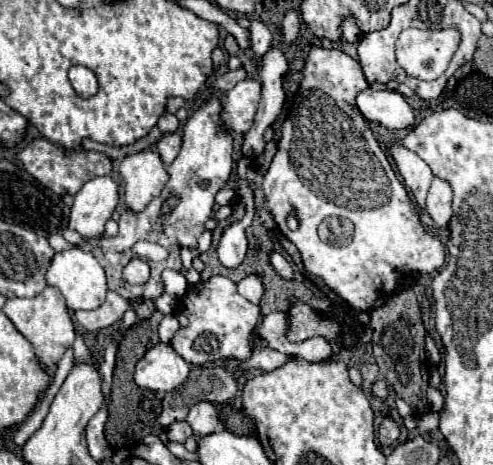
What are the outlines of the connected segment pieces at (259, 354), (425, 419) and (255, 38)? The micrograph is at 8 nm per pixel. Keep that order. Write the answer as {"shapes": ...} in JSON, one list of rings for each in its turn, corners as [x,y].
{"shapes":[[[[264,349],[264,351],[254,351],[254,355],[240,363],[240,369],[242,371],[248,371],[248,369],[260,369],[260,371],[272,371],[272,369],[278,369],[280,365],[284,365],[288,361],[286,355],[274,351],[274,349]]],[[[434,411],[422,415],[418,422],[418,430],[420,433],[432,431],[432,429],[438,429],[438,413],[434,413]]],[[[252,21],[250,25],[250,33],[252,33],[252,53],[258,57],[262,57],[268,47],[272,45],[272,35],[268,31],[268,27],[262,21]]]]}

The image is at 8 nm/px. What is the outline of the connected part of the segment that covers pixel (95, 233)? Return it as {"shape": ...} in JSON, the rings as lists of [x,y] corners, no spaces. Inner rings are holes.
{"shape":[[[94,177],[74,195],[68,227],[82,237],[100,237],[118,203],[120,185],[110,177]]]}

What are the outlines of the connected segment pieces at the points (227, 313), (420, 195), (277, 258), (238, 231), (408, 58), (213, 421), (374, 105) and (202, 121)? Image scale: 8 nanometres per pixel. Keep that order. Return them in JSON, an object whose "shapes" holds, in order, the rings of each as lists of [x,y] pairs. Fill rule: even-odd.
{"shapes":[[[[218,275],[218,277],[212,277],[210,281],[202,281],[200,293],[194,293],[192,289],[188,289],[188,293],[180,299],[180,311],[188,317],[188,325],[180,327],[176,331],[170,345],[184,361],[188,361],[192,365],[204,365],[204,363],[218,361],[218,359],[248,359],[250,357],[252,337],[254,337],[252,333],[254,333],[254,327],[260,319],[260,307],[252,305],[248,299],[244,299],[236,291],[236,285],[230,279]]],[[[402,145],[392,147],[392,157],[394,157],[400,175],[404,177],[404,185],[410,189],[416,205],[420,209],[424,209],[426,193],[428,193],[432,177],[434,177],[430,167],[418,155],[414,155],[412,151],[408,151]]],[[[274,251],[274,253],[270,255],[270,261],[272,261],[272,265],[274,265],[274,269],[276,269],[276,273],[278,273],[280,277],[284,277],[284,279],[292,279],[292,277],[294,277],[294,271],[292,271],[290,263],[288,263],[278,251]]],[[[242,157],[238,161],[238,185],[240,185],[238,195],[246,208],[245,215],[240,221],[236,221],[224,229],[220,243],[218,243],[218,257],[220,257],[220,263],[226,267],[238,267],[248,249],[245,231],[254,219],[254,195],[246,183],[246,167],[248,167],[248,159]]],[[[456,27],[448,29],[404,29],[396,41],[396,57],[400,67],[422,81],[438,79],[450,65],[456,49],[460,45],[460,31]]],[[[206,401],[194,405],[190,409],[186,421],[190,423],[194,435],[198,435],[198,437],[204,437],[208,433],[214,433],[220,427],[220,419],[218,419],[216,407],[212,403],[206,403]]],[[[368,87],[358,93],[356,105],[368,121],[378,121],[390,131],[402,131],[416,123],[412,107],[398,91],[374,91]]],[[[210,99],[206,105],[202,105],[184,125],[184,137],[182,137],[182,149],[174,163],[168,167],[168,183],[160,197],[152,201],[144,211],[132,213],[124,211],[118,221],[118,235],[106,237],[102,235],[98,239],[98,245],[92,247],[88,241],[82,241],[76,245],[78,249],[84,249],[92,253],[98,263],[104,267],[108,277],[108,289],[122,295],[128,301],[134,299],[156,299],[164,293],[164,285],[160,281],[160,275],[164,269],[182,271],[180,263],[180,251],[184,247],[198,247],[198,237],[204,231],[204,223],[214,213],[214,197],[216,193],[226,185],[230,173],[232,173],[232,137],[230,133],[220,131],[220,101]],[[138,241],[152,241],[162,245],[168,251],[168,257],[164,261],[148,261],[152,269],[152,277],[144,285],[128,285],[122,279],[122,269],[128,265],[128,261],[134,257],[132,247]]]]}

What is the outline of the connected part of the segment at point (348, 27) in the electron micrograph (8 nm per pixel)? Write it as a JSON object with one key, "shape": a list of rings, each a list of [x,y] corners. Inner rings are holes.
{"shape":[[[344,17],[340,31],[342,31],[342,39],[344,39],[344,41],[348,41],[348,43],[358,43],[358,39],[360,39],[360,29],[358,29],[354,17]]]}

